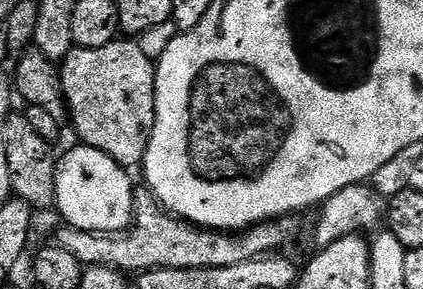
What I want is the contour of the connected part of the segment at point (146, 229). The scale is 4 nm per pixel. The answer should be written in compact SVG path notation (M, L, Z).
M142 184L134 192L134 216L129 226L119 234L97 234L73 228L62 228L56 244L66 252L72 252L83 267L111 266L123 272L144 270L200 270L203 268L228 268L244 260L260 258L264 254L281 251L298 233L302 226L294 216L276 218L269 222L259 222L249 230L223 232L193 226L175 218L169 210L158 203L158 197Z

